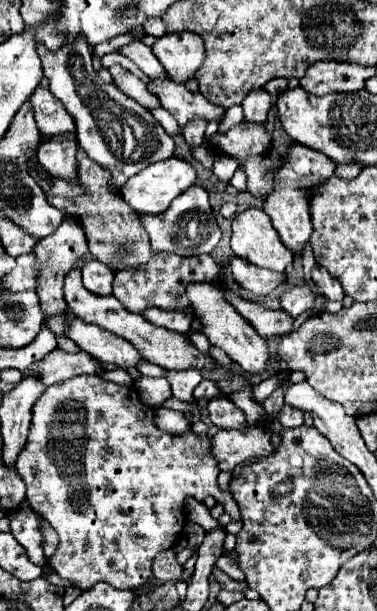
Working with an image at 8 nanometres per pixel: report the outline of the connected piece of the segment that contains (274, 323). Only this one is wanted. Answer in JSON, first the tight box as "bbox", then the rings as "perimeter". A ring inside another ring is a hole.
{"bbox":[225,291,293,337],"perimeter":[[[225,291],[225,299],[227,299],[227,303],[231,303],[235,307],[235,311],[239,311],[239,315],[243,315],[243,319],[247,319],[255,327],[255,331],[261,337],[285,335],[293,327],[293,319],[285,311],[273,311],[273,309],[261,307],[261,305],[247,301],[239,295],[233,295],[229,291]]]}

